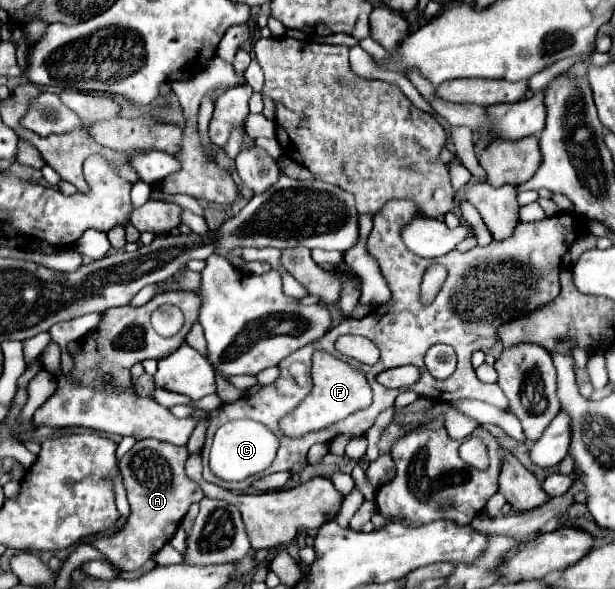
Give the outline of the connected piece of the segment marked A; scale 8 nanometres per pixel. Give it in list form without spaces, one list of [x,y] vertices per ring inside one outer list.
[[[156,439],[138,441],[122,457],[120,471],[128,493],[130,515],[120,531],[112,535],[99,535],[92,541],[92,547],[98,549],[108,561],[112,561],[122,571],[140,569],[148,557],[152,557],[160,547],[164,547],[174,537],[188,507],[204,497],[202,489],[184,473],[186,459],[186,447],[174,447],[170,443],[162,443]]]

